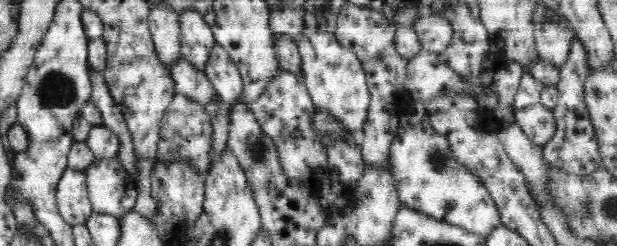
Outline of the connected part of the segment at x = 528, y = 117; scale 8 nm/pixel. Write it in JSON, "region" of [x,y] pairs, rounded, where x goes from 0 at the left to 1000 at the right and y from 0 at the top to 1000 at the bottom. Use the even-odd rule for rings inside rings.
{"region":[[[874,419],[835,455],[838,508],[869,589],[882,598],[898,557],[903,512],[898,459]]]}

